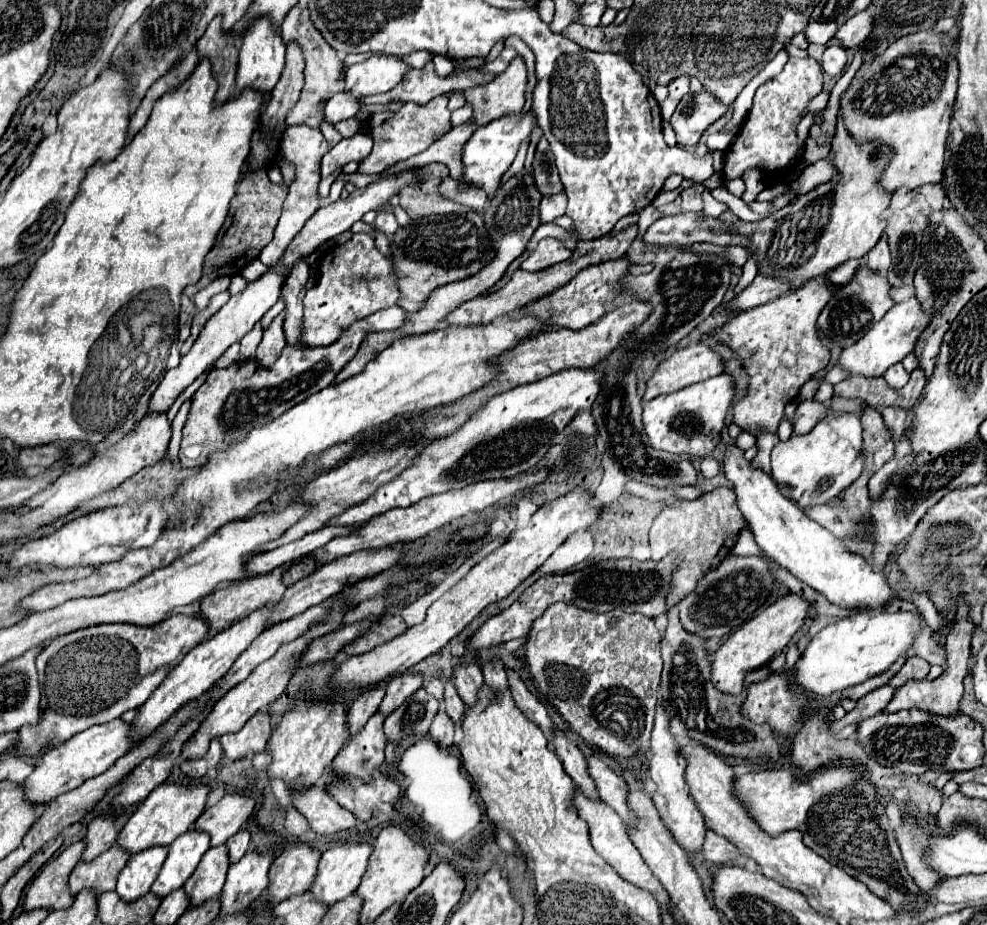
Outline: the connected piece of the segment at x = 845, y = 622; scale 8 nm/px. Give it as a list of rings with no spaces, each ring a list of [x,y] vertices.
[[[863,611],[839,619],[821,629],[809,641],[799,661],[791,669],[793,685],[805,693],[829,697],[835,691],[863,683],[865,679],[871,679],[873,675],[879,675],[887,667],[891,667],[891,663],[895,663],[901,653],[907,653],[911,649],[917,631],[919,631],[919,617],[909,611],[897,611],[897,613]]]

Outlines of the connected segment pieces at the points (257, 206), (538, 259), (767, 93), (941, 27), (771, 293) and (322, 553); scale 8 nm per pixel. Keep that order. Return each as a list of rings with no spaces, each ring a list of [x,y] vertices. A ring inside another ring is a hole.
[[[282,157],[279,169],[283,175],[283,185],[273,185],[267,177],[267,169],[247,173],[241,179],[241,183],[237,185],[237,195],[231,199],[229,215],[217,235],[217,243],[213,245],[213,249],[205,257],[201,279],[195,285],[185,287],[185,291],[183,291],[187,297],[193,297],[199,289],[207,287],[217,277],[237,275],[241,271],[241,267],[245,267],[251,261],[251,255],[253,255],[253,259],[257,259],[259,253],[263,251],[263,247],[273,239],[273,231],[275,231],[277,221],[281,217],[283,201],[287,197],[289,185],[295,179],[295,168],[285,157]]]
[[[541,239],[539,245],[531,251],[531,255],[521,263],[521,269],[543,271],[555,263],[567,261],[569,257],[571,257],[571,251],[565,249],[565,245],[559,239]]]
[[[791,57],[783,71],[763,83],[757,93],[753,107],[741,125],[737,139],[733,141],[731,149],[725,155],[725,169],[723,177],[735,179],[741,177],[747,169],[763,165],[765,173],[785,171],[789,165],[797,165],[801,159],[801,149],[797,147],[797,123],[801,111],[807,103],[821,93],[821,65],[815,59],[797,59]]]
[[[949,17],[949,18],[941,18],[939,21],[936,22],[936,24],[933,26],[932,30],[935,33],[950,33],[953,31],[953,29],[957,28],[957,20],[956,18]]]
[[[757,275],[755,281],[747,289],[743,289],[739,295],[735,295],[725,309],[727,311],[747,311],[747,309],[759,307],[763,303],[769,303],[771,299],[775,299],[787,291],[789,291],[787,281]]]
[[[541,469],[541,471],[531,473],[531,475],[527,473],[519,479],[493,479],[493,481],[485,481],[485,483],[473,483],[473,487],[463,487],[461,491],[447,491],[447,493],[441,493],[441,495],[433,495],[433,497],[423,499],[421,503],[415,503],[415,505],[405,507],[405,509],[389,509],[387,513],[369,519],[359,529],[355,529],[353,533],[349,533],[345,537],[331,539],[325,547],[319,547],[313,553],[315,561],[319,565],[325,565],[325,563],[331,563],[339,557],[357,553],[357,551],[385,549],[385,547],[391,547],[391,545],[397,545],[397,543],[415,541],[419,537],[425,537],[429,531],[435,531],[435,529],[439,529],[439,527],[443,527],[443,525],[451,523],[453,519],[459,519],[467,513],[473,513],[473,511],[479,513],[479,511],[485,511],[493,505],[505,503],[505,499],[511,499],[517,491],[523,491],[525,487],[541,483],[547,477],[547,473],[549,473],[547,469]]]

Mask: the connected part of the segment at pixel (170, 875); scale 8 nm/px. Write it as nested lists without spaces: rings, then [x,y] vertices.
[[[189,829],[187,833],[179,835],[169,845],[169,855],[167,855],[163,869],[157,877],[157,881],[153,883],[151,891],[161,897],[167,897],[171,891],[183,887],[185,881],[197,869],[205,851],[211,847],[209,841],[211,841],[209,833],[195,831],[195,829]]]

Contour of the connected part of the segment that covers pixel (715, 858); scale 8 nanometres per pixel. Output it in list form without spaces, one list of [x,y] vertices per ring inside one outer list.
[[[707,831],[705,833],[705,843],[701,847],[701,855],[705,861],[721,865],[721,863],[729,863],[729,861],[737,861],[741,857],[741,851],[737,851],[737,847],[733,843],[729,843],[725,837]]]

